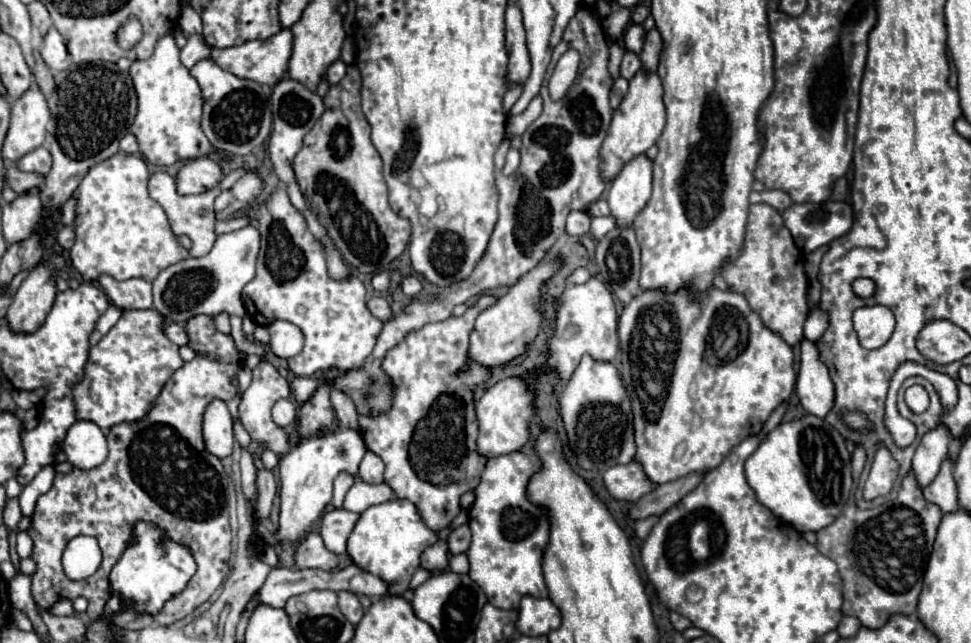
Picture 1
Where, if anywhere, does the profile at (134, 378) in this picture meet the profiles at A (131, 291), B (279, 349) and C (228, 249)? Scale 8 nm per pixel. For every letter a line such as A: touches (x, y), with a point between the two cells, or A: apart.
A: touches (137, 309)
B: apart
C: touches (159, 313)

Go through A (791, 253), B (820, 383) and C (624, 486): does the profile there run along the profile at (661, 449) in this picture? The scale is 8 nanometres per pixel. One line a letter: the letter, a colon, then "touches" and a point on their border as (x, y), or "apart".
A: touches (760, 318)
B: touches (796, 378)
C: touches (645, 472)

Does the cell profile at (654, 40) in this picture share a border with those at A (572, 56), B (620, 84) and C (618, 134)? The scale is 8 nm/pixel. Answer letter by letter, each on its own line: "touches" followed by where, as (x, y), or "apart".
A: apart
B: apart
C: touches (649, 70)

